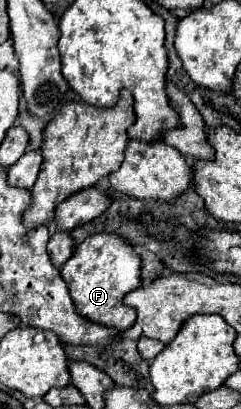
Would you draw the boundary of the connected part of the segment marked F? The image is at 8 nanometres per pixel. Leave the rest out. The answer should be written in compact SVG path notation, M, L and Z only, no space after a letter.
M98 233L80 243L74 255L62 267L62 279L68 283L76 311L92 323L126 331L136 321L136 311L122 303L122 297L140 285L140 257L118 235Z

